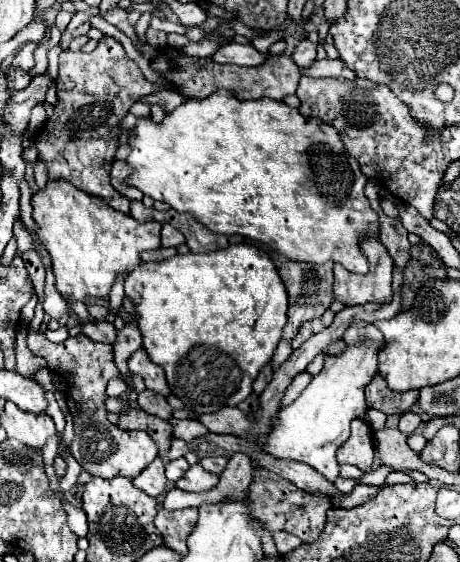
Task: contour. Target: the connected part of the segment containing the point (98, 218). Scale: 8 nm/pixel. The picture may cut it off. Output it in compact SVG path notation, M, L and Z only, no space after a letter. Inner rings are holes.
M49 181L45 189L39 189L33 195L31 205L33 205L33 219L39 225L39 237L53 259L55 287L67 303L75 303L75 301L87 303L87 301L97 301L97 299L109 299L109 291L115 279L119 275L127 277L135 267L139 267L143 251L161 247L159 223L155 221L137 223L133 217L123 215L115 211L113 207L107 207L99 197L87 195L85 191L69 185L67 181Z

